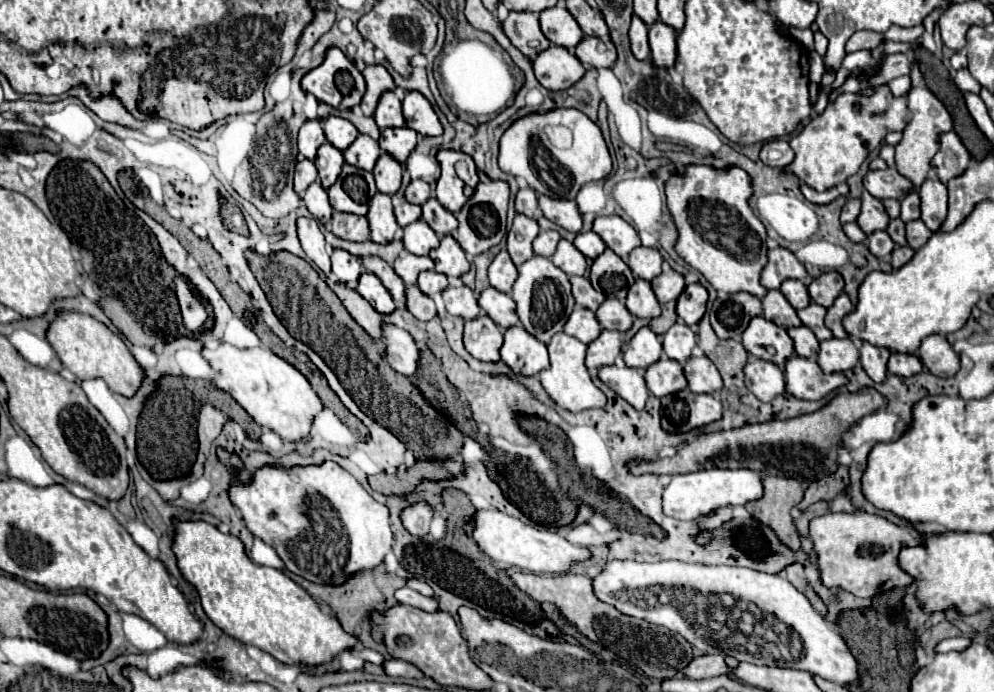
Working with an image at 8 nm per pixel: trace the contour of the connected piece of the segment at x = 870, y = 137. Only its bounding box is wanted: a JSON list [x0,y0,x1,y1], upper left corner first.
[784,85,906,191]

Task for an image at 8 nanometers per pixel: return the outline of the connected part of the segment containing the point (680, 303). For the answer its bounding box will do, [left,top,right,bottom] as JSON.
[676,285,708,325]

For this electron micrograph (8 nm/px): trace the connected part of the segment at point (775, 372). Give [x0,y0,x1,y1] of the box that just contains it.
[744,357,786,401]

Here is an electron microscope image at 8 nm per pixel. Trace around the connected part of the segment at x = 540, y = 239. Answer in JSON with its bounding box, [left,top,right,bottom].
[534,231,560,257]

